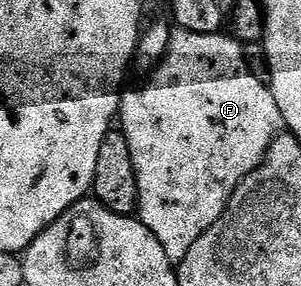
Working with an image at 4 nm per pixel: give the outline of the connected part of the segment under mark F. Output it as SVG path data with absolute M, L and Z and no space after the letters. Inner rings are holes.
M176 31L169 42L167 53L163 55L163 59L158 67L152 71L156 72L148 78L147 85L144 88L135 88L132 92L131 89L124 91L123 98L119 102L117 120L121 125L125 138L128 140L129 154L132 155L132 164L138 182L138 219L142 220L146 227L162 243L166 256L174 264L182 261L201 234L209 226L213 226L213 222L217 222L217 218L221 218L221 214L227 208L227 204L237 190L238 184L242 182L242 179L247 174L261 166L270 144L285 128L281 106L277 106L277 98L273 98L268 81L264 77L262 80L261 77L255 76L254 70L247 65L247 56L243 51L245 51L244 45L231 34L220 34L217 32L201 34L200 32Z

